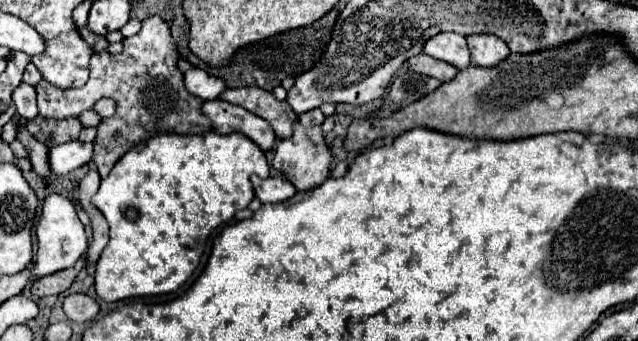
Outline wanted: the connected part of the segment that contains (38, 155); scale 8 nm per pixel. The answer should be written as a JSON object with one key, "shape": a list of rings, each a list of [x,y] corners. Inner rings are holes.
{"shape":[[[18,121],[18,133],[16,133],[16,139],[28,149],[32,169],[34,169],[40,177],[50,177],[50,167],[46,167],[46,151],[48,151],[48,147],[42,145],[40,141],[36,141],[36,139],[26,131],[24,123],[20,123],[20,121]]]}

